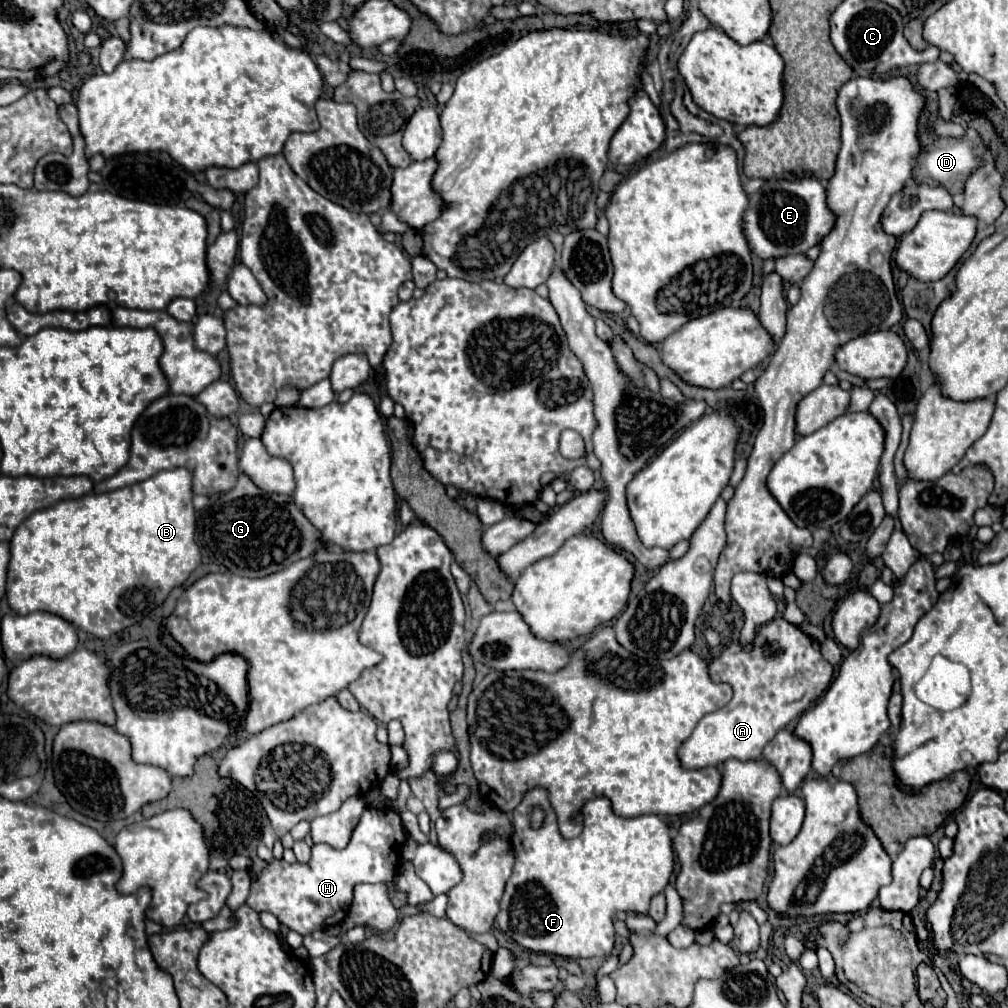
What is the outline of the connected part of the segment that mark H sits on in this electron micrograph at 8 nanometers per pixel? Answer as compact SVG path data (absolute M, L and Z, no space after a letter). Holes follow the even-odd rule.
M367 807L345 849L337 851L333 847L315 843L311 847L309 863L291 865L283 859L273 859L255 879L251 875L251 895L247 897L247 905L251 909L255 905L257 913L273 913L281 925L297 931L299 935L323 931L329 925L339 925L349 911L353 887L357 883L389 883L393 905L403 907L407 901L403 893L395 891L395 875L399 865L399 851L405 839L407 833L399 813L393 809ZM319 847L323 849L319 851Z

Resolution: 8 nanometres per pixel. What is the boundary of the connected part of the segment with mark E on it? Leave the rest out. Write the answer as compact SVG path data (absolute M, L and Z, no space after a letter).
M813 177L799 181L767 181L761 191L749 195L749 207L743 215L743 233L747 245L763 261L805 253L809 247L817 245L831 229L833 215L829 215L829 207L825 203L825 189Z

